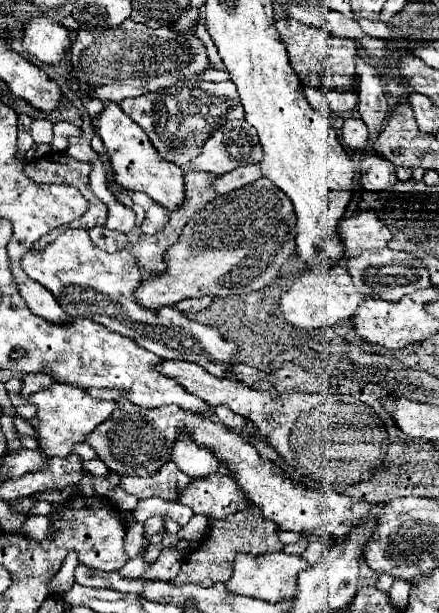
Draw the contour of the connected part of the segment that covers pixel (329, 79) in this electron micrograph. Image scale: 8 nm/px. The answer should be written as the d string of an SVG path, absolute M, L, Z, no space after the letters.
M288 17L276 21L276 29L278 33L284 33L284 43L290 63L304 87L312 87L312 89L324 89L324 87L356 89L358 87L358 77L356 77L358 49L354 45L344 45L342 39L334 37L326 29L310 27Z

